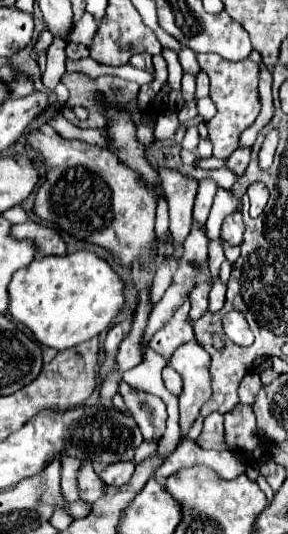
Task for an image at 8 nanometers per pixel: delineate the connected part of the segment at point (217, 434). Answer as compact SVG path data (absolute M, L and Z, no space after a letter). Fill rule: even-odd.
M211 413L209 417L205 417L205 423L203 423L203 433L201 437L197 439L197 443L201 447L207 447L207 449L229 449L225 445L225 439L223 439L225 431L223 431L223 415L221 413Z

